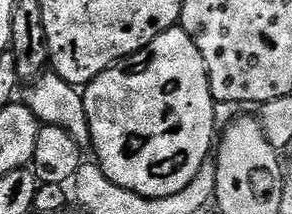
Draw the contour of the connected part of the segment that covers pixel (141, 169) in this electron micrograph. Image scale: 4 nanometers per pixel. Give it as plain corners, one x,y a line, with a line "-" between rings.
181,27
164,31
156,39
152,39
152,43
148,43
148,47
144,47
139,53
133,53
126,60
110,66
109,69
105,69
101,75
96,79
92,79
90,84
85,86
82,98
84,99
84,107
88,111
92,145
98,148
97,164
102,166
104,175
108,175
108,179
112,179
112,183
116,183
136,195
167,197
184,191
184,187
188,187
188,183
192,183
192,179
196,179
196,175
200,171
202,164
205,163
206,158
211,156
212,146
216,141
216,129
214,133
214,108
216,108
216,102
210,90
210,80
208,79
208,71
206,70
204,59
200,55
196,43

